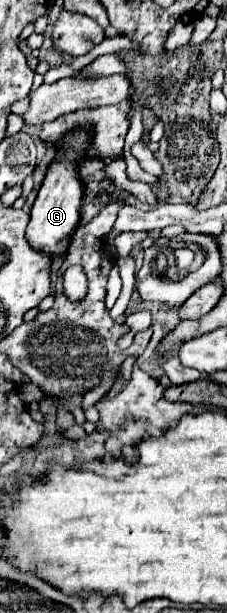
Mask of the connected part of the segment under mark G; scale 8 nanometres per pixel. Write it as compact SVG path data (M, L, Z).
M77 129L69 133L57 147L59 159L47 169L45 181L39 189L39 195L31 207L31 221L27 225L27 241L33 249L47 253L47 255L63 255L71 243L73 231L81 219L81 199L83 199L83 185L79 181L75 159L81 159L89 147L89 133L85 129Z

